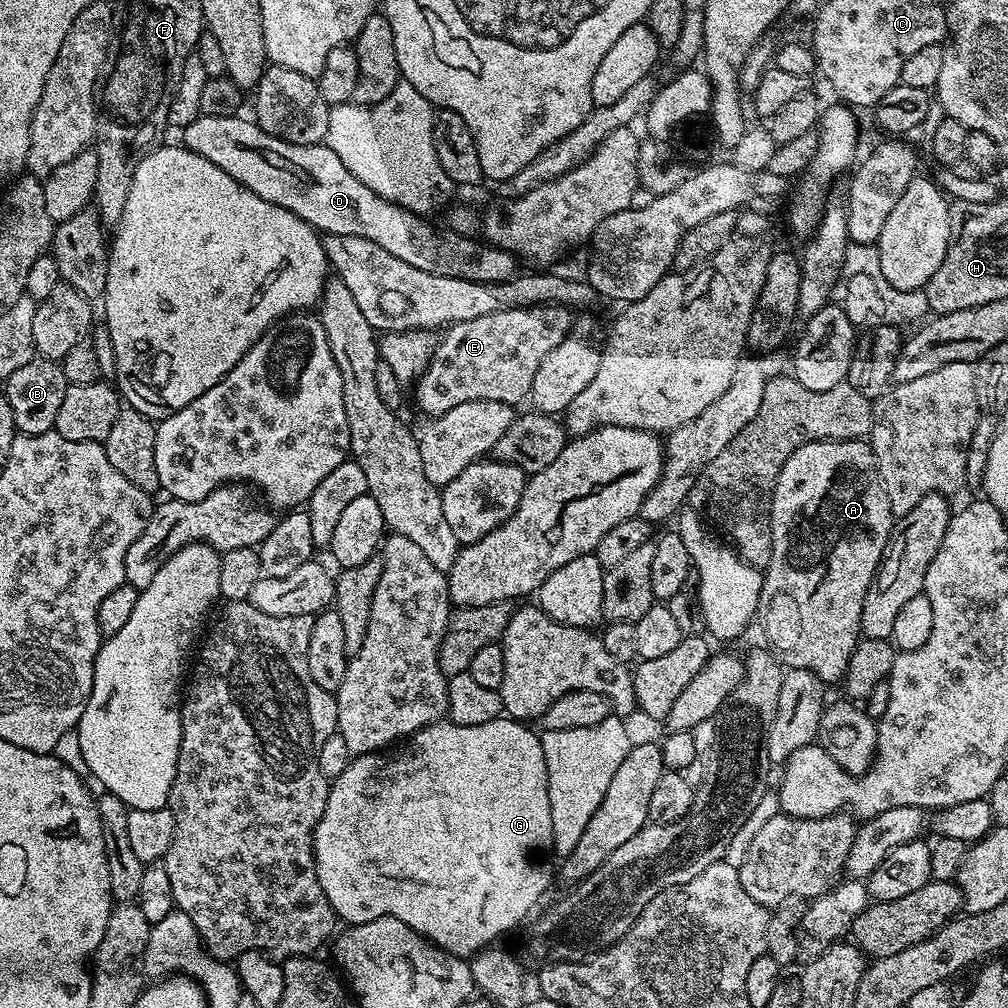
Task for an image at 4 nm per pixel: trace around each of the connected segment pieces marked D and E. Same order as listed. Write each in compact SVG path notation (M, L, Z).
M201 114L182 129L183 147L194 154L202 154L202 158L226 170L226 174L246 186L246 190L254 190L258 198L266 198L266 202L290 210L324 236L370 238L370 242L382 246L382 250L390 250L394 258L418 266L418 270L426 270L435 276L466 278L479 284L499 284L502 280L512 279L517 271L517 257L505 248L472 236L459 236L443 227L435 228L424 221L427 219L423 215L409 212L407 208L374 194L374 190L358 182L358 178L342 166L342 158L338 158L327 143L282 142L266 134L266 130L256 125L255 119L243 120L242 117L240 114Z
M539 304L536 308L482 314L482 318L451 325L445 336L439 337L432 360L414 385L417 406L428 418L435 418L462 406L462 402L525 403L531 397L534 374L538 374L542 358L567 338L573 323L573 313L567 307Z

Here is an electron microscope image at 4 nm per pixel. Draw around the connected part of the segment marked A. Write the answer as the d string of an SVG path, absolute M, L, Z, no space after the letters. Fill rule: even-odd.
M867 439L863 440L815 440L806 446L798 446L790 458L782 466L778 474L778 482L774 486L772 495L772 557L766 571L763 573L764 585L760 595L760 607L758 609L758 625L764 631L767 647L776 655L776 659L784 665L785 669L801 668L810 670L825 685L843 681L850 654L861 639L860 619L862 618L862 602L872 585L872 579L880 568L880 562L884 559L884 552L888 549L888 540L892 536L894 517L890 510L890 502L886 498L886 490L880 481L880 475L876 469L876 459L872 453L872 445Z

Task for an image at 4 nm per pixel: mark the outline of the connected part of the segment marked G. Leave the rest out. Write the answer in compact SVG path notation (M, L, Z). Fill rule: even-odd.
M511 718L482 722L482 726L458 726L441 722L426 726L421 732L407 737L406 743L400 746L405 748L392 750L397 752L365 752L348 761L346 770L342 770L342 774L331 781L326 810L322 810L322 818L312 833L312 853L316 856L318 882L322 882L322 890L330 906L345 925L374 922L374 918L383 916L398 918L450 955L471 958L477 952L495 945L503 932L510 931L543 898L548 888L548 868L540 855L552 848L550 790L542 742L539 735L528 728L531 727L527 723Z

